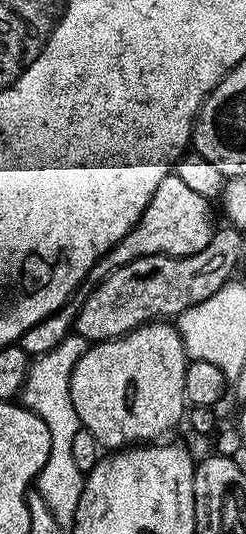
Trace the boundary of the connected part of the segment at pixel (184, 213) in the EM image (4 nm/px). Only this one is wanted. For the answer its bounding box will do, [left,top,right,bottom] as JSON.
[87,174,215,285]

